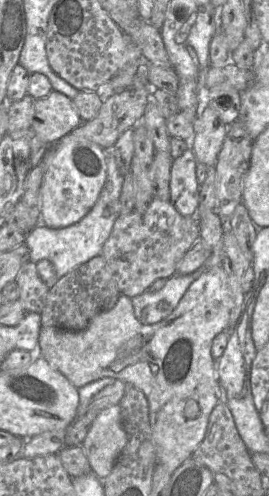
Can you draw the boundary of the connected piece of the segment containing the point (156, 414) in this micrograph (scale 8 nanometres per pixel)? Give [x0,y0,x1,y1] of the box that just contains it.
[38,266,233,474]

